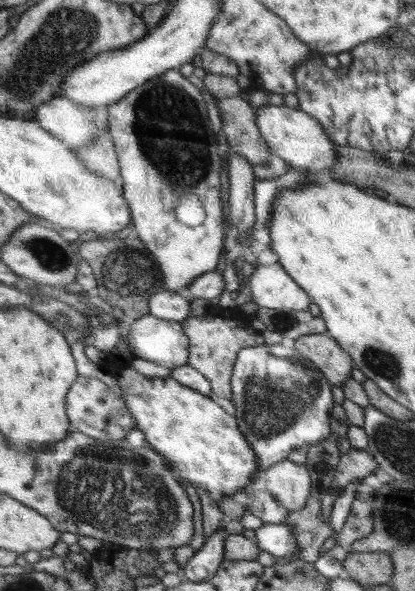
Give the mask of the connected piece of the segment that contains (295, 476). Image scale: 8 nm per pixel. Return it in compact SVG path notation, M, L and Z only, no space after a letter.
M282 460L273 464L264 474L262 485L288 511L298 511L310 498L310 475L302 464Z

